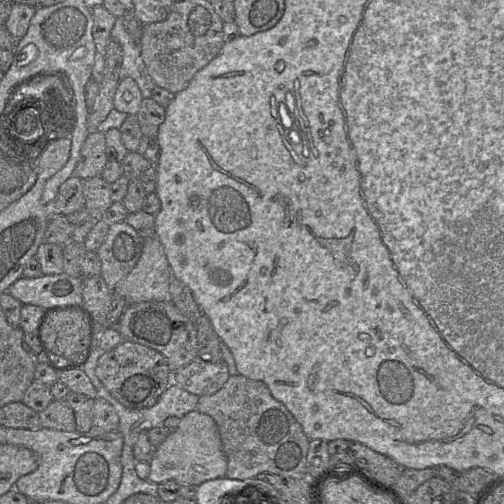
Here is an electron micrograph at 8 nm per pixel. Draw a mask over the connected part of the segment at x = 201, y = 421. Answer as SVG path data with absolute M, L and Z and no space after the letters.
M197 410L183 416L178 427L156 447L149 466L147 480L156 484L173 480L180 486L198 486L208 480L225 477L227 458L213 418Z

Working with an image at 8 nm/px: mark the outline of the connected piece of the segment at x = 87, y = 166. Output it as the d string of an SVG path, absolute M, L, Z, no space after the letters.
M90 131L82 145L74 175L81 179L100 176L107 161L105 133Z

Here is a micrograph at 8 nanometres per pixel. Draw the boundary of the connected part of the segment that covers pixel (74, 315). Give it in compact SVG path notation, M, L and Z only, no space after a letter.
M77 310L53 311L37 330L43 350L62 356L70 363L85 363L91 351L92 331Z

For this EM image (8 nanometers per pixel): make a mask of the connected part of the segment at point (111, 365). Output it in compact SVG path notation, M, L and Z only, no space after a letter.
M128 340L105 351L99 357L95 373L110 395L130 409L152 407L173 383L167 360L160 352Z

